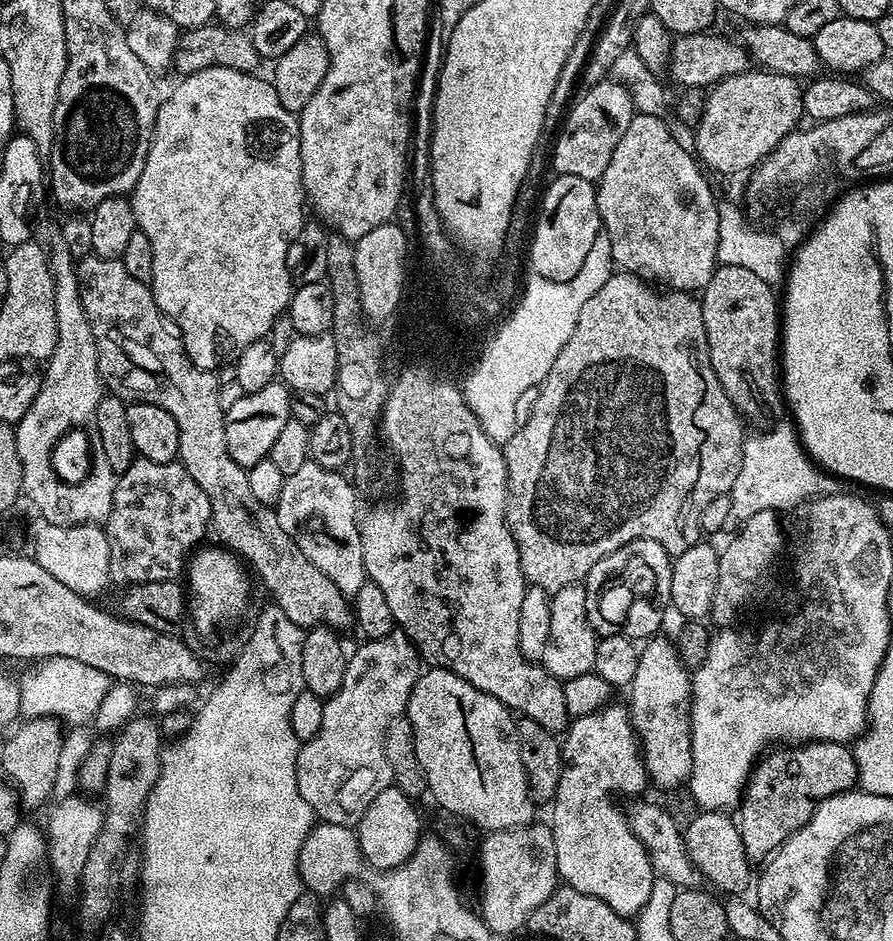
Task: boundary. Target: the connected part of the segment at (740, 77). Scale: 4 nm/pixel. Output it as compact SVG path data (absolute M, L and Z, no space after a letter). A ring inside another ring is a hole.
M749 70L711 85L710 91L704 97L702 118L694 129L696 133L694 150L699 163L707 169L710 167L716 172L721 172L724 176L732 176L735 172L747 173L755 168L775 150L778 142L782 142L782 138L786 138L790 132L797 131L801 123L799 120L802 120L804 110L804 93L801 85L796 84L799 83L795 76L783 76L767 70Z

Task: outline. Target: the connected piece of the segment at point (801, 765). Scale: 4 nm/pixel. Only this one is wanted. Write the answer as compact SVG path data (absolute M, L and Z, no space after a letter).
M813 740L799 746L776 746L756 761L748 782L744 786L744 795L738 805L738 827L742 834L742 846L749 861L763 862L776 851L790 834L794 834L814 814L819 801L830 798L839 792L850 792L857 787L856 757L848 744L839 744L829 740Z

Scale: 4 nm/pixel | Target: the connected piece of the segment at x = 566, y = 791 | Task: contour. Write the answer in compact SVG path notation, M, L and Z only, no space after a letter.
M609 703L597 712L575 717L563 733L558 790L550 804L550 827L559 879L567 887L582 890L582 894L602 898L602 902L606 902L606 906L610 906L610 910L614 910L619 916L634 918L640 913L642 906L646 906L652 883L658 877L652 870L648 851L628 825L627 815L612 805L611 796L615 792L640 792L644 787L649 787L650 781L644 758L640 754L636 732L632 728L632 718L623 703L616 703Z

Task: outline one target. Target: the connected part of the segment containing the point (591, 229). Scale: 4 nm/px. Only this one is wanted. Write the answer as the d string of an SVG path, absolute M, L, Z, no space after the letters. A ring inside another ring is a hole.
M574 174L553 177L552 185L543 189L526 256L528 260L532 259L530 268L533 273L554 282L566 282L581 269L595 235L602 229L596 201L597 185Z

